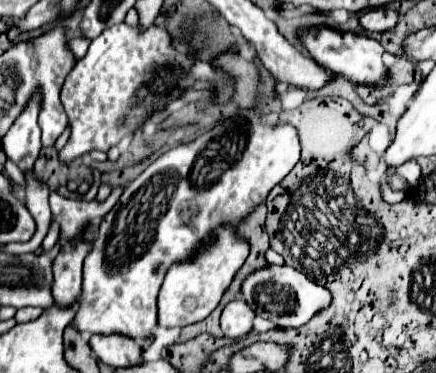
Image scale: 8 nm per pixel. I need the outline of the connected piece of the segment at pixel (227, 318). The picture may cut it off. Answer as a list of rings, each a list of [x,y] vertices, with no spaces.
[[[236,299],[228,303],[222,311],[222,317],[220,317],[222,333],[228,339],[242,339],[254,329],[254,317],[256,313],[252,311],[252,307],[248,307],[244,299]]]

